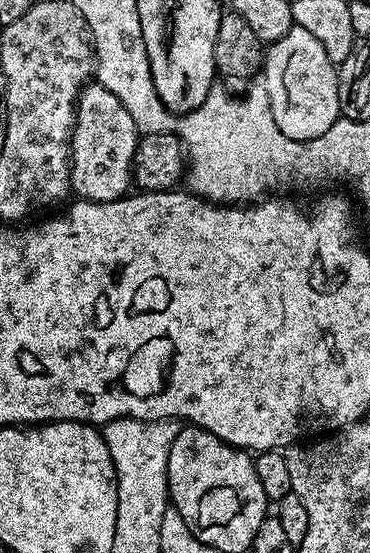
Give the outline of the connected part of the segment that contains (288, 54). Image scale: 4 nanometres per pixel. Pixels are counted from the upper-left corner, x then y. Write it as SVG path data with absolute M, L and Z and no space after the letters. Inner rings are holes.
M294 25L264 53L264 88L268 92L275 119L284 135L298 141L316 139L343 116L338 90L338 65L328 55L312 31Z

